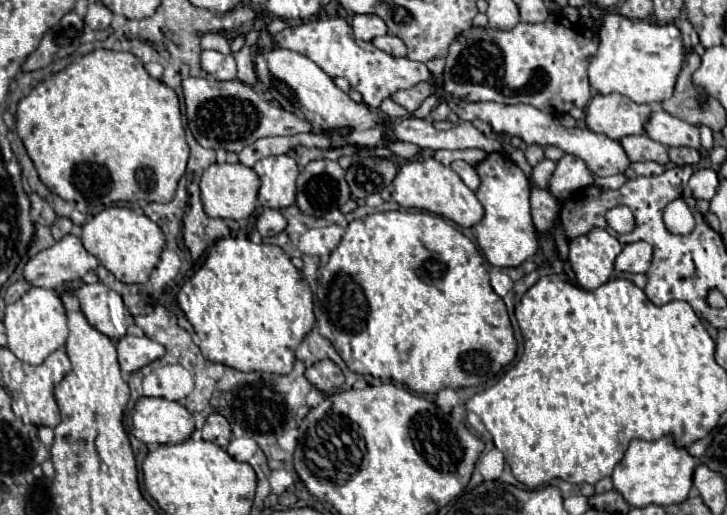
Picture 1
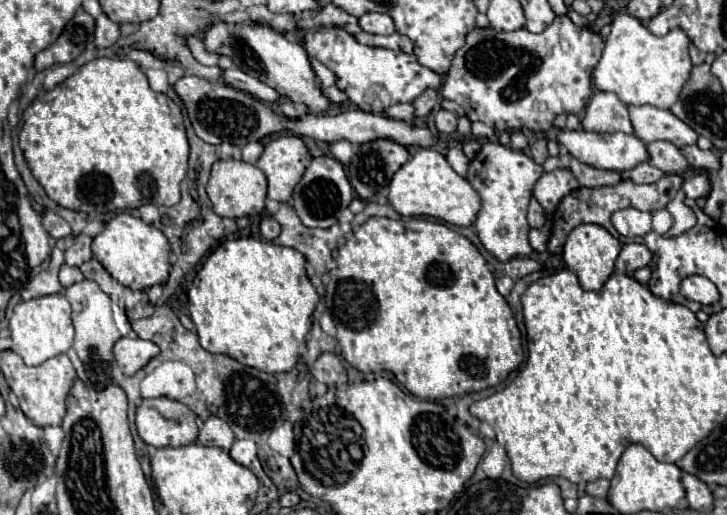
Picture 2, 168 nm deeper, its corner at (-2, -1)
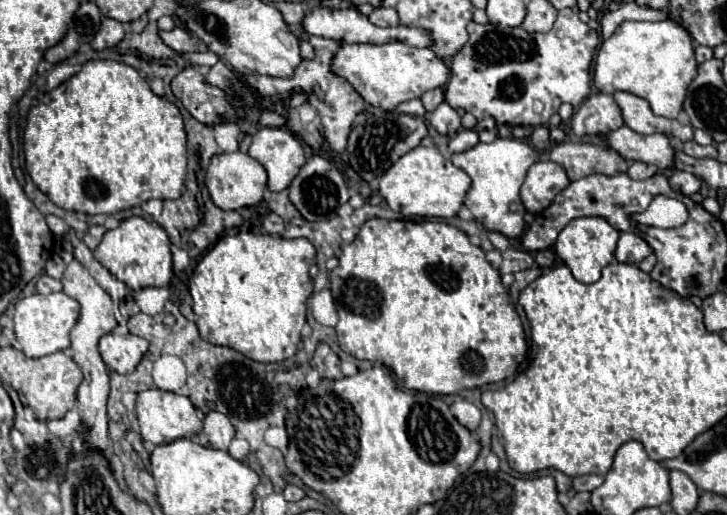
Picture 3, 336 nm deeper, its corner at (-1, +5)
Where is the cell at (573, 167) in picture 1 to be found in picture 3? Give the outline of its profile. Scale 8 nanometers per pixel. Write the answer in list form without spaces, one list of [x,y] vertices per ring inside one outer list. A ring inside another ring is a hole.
[[[550,160],[534,162],[526,174],[526,180],[520,188],[520,198],[526,206],[526,212],[538,214],[542,212],[558,192],[562,192],[570,180],[562,166]]]

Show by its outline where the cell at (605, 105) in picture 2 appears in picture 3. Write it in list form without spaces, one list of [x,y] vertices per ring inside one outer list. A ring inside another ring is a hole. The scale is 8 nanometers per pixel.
[[[610,94],[588,96],[572,116],[572,132],[576,136],[598,136],[622,128],[622,114]]]

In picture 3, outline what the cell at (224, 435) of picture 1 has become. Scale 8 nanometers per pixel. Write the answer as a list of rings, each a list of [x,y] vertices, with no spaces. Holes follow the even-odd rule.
[[[210,412],[204,418],[204,428],[196,436],[196,442],[206,446],[206,448],[216,448],[216,450],[228,450],[230,440],[234,438],[234,426],[232,422],[218,412]]]

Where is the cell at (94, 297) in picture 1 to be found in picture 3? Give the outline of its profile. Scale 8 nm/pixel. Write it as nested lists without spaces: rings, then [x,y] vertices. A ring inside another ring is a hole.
[[[72,260],[66,266],[60,282],[64,284],[64,292],[68,296],[72,296],[74,300],[78,300],[82,306],[80,320],[76,322],[76,326],[72,328],[72,334],[70,334],[74,362],[78,362],[78,366],[84,372],[84,380],[78,388],[78,410],[80,410],[80,418],[82,418],[82,426],[84,426],[82,446],[84,446],[84,450],[100,452],[112,468],[112,462],[110,462],[112,454],[110,454],[110,446],[108,446],[108,416],[106,416],[106,400],[108,400],[110,380],[108,380],[108,366],[102,362],[102,358],[98,354],[98,338],[102,338],[104,334],[108,334],[116,328],[118,322],[114,316],[120,316],[120,312],[112,298],[98,286],[98,282],[90,276],[90,272],[78,260]]]

